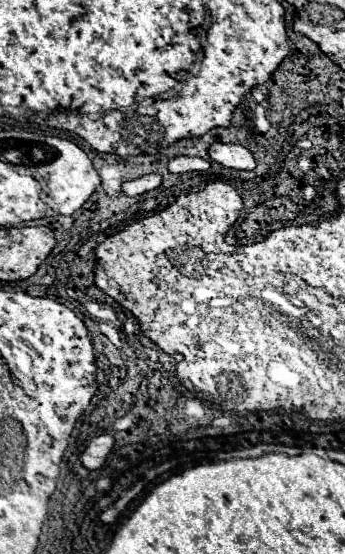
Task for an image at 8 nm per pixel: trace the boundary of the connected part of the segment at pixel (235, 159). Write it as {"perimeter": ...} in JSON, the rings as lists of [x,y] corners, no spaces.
{"perimeter":[[[212,143],[208,147],[208,155],[212,161],[230,167],[230,169],[246,169],[252,171],[256,167],[252,153],[242,145],[226,145],[226,143]]]}

